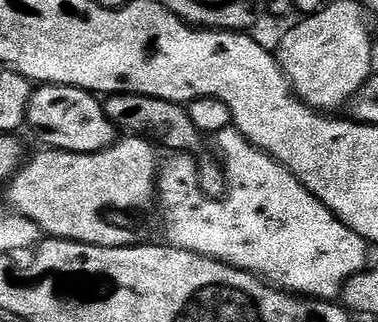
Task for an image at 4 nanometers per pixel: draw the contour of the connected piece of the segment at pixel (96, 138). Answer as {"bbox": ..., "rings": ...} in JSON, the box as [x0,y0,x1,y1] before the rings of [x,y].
{"bbox":[28,84,119,152],"rings":[[[46,84],[29,98],[28,127],[37,131],[42,145],[63,152],[98,152],[112,146],[119,130],[107,118],[102,101],[92,92],[70,88],[68,84]]]}

